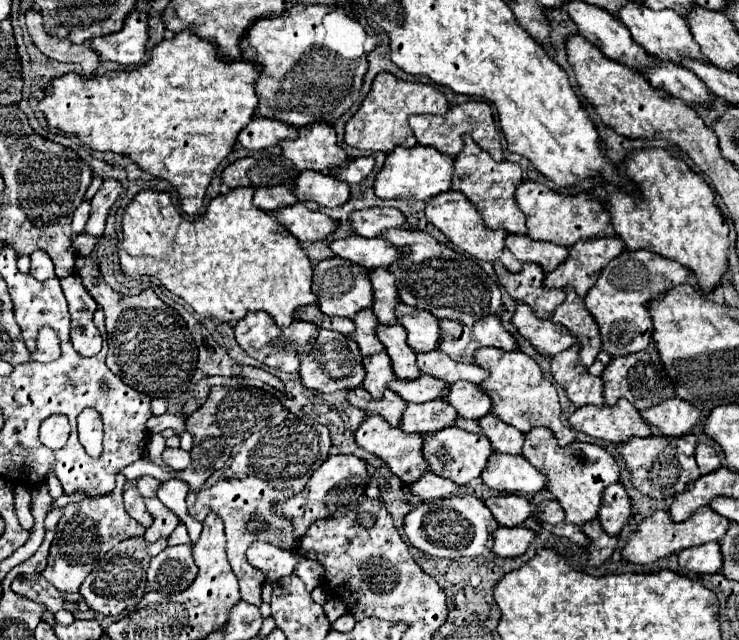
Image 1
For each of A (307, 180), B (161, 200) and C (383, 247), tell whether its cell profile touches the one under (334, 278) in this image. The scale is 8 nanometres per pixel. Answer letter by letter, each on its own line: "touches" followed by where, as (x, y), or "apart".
A: apart
B: touches (311, 284)
C: touches (351, 262)

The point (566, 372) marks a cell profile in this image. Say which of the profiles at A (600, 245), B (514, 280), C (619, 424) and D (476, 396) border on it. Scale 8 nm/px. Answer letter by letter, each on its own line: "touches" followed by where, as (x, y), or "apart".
A: apart
B: apart
C: touches (591, 404)
D: apart

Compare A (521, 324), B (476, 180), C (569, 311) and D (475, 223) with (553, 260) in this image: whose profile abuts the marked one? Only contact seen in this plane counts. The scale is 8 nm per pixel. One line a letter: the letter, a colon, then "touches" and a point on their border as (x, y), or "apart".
A: apart
B: touches (516, 234)
C: apart
D: touches (510, 251)

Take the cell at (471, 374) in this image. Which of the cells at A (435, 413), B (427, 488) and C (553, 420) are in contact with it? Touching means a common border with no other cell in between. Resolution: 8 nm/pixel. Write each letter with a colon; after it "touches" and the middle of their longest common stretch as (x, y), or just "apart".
A: apart
B: apart
C: touches (483, 369)

